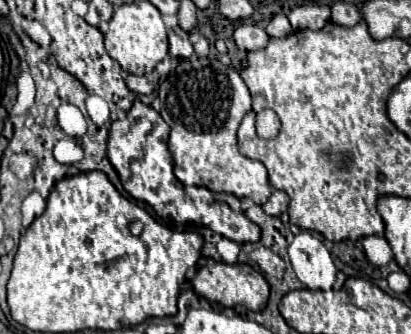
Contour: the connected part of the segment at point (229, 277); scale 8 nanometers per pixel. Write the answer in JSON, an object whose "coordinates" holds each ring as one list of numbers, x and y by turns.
{"coordinates":[[215,262,211,266,199,268,197,274,191,280,193,290,197,296,203,296,211,302,219,302,223,306,245,306,253,312,259,312,267,306,269,298,269,282,253,270,249,264,225,264,225,262]]}

